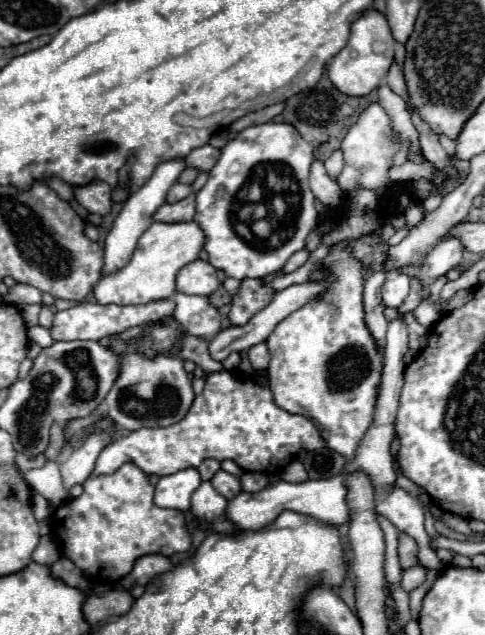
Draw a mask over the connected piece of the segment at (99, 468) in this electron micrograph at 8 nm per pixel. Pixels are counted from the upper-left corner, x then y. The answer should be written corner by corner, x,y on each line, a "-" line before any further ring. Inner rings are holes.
222,370
208,374
202,394
194,398
188,414
180,422
166,428
140,428
116,438
100,452
92,474
112,474
122,464
132,462
146,474
168,476
184,468
198,468
206,458
218,462
234,460
242,470
274,474
302,448
324,448
318,428
308,418
280,410
274,404
270,388
258,384
254,378

